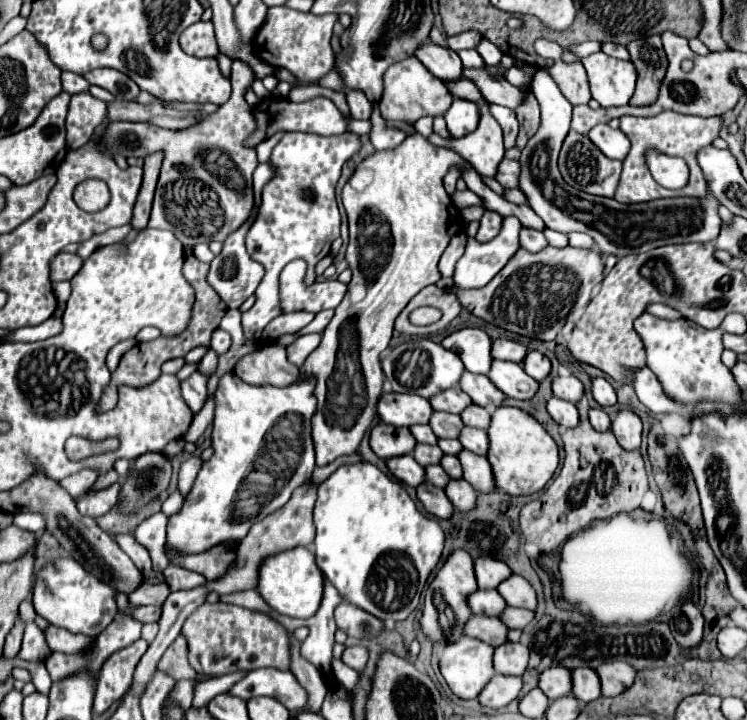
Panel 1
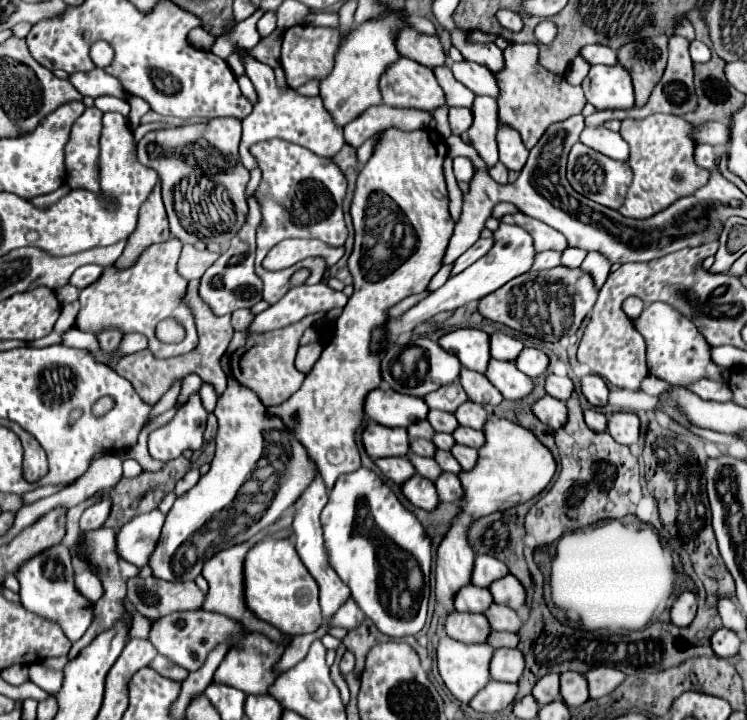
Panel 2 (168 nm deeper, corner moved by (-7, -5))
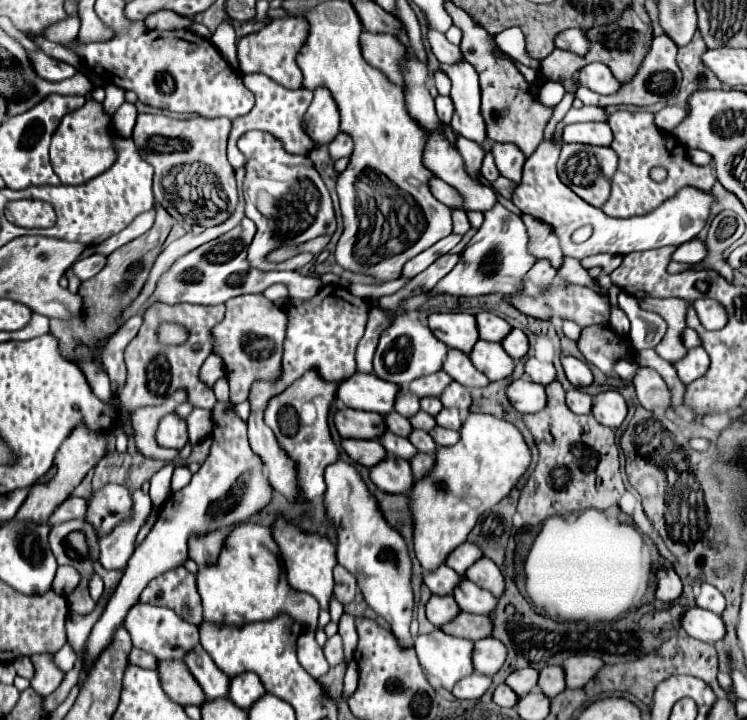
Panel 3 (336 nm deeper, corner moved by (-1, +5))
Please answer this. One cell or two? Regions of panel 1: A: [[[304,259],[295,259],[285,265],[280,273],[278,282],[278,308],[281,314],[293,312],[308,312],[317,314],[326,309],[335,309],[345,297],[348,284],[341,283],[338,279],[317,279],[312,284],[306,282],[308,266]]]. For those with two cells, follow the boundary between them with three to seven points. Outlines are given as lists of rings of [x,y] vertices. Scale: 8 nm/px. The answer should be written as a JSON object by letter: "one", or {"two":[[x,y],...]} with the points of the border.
{"A":"one"}

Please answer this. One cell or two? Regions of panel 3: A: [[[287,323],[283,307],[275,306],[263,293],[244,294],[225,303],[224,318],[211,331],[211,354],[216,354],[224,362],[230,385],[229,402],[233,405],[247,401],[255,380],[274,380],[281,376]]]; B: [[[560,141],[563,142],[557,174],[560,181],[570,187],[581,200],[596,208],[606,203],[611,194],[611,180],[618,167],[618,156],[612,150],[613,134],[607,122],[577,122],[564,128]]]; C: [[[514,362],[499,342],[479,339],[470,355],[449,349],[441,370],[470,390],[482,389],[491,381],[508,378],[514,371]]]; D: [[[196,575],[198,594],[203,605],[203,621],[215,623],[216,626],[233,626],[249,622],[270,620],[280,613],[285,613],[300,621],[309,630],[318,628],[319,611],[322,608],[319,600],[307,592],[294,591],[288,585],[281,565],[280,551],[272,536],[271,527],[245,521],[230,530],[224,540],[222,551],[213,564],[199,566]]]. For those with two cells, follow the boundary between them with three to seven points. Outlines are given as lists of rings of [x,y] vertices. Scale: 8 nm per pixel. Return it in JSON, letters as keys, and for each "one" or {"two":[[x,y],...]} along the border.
{"A":"one","B":{"two":[[563,143],[586,143],[609,147]]},"C":{"two":[[469,355],[471,363],[491,380]]},"D":"one"}

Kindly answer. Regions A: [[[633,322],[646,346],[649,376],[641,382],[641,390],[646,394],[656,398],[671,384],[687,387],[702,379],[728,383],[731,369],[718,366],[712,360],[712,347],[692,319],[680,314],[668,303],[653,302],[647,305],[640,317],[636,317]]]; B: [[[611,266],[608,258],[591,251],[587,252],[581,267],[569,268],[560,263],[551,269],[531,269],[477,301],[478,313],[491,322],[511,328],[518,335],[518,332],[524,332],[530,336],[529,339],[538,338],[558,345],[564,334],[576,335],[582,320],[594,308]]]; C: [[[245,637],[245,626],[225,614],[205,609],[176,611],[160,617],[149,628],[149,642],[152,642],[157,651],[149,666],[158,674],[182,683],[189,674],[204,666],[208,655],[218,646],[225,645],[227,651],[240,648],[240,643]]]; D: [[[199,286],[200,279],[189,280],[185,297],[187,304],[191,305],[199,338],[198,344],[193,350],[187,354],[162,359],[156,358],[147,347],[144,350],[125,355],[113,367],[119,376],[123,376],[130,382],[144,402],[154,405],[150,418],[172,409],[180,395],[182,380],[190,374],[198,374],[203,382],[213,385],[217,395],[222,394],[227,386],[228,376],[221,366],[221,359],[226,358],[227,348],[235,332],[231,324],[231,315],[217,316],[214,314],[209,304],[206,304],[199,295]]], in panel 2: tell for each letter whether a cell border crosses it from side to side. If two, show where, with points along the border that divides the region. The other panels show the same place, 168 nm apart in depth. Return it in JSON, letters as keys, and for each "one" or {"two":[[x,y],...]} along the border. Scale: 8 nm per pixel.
{"A":{"two":[[649,374],[651,373],[671,383]]},"B":{"two":[[581,267],[591,276],[598,289]]},"C":{"two":[[157,654],[161,653],[190,673]]},"D":{"two":[[181,380],[175,380],[154,405]]}}

